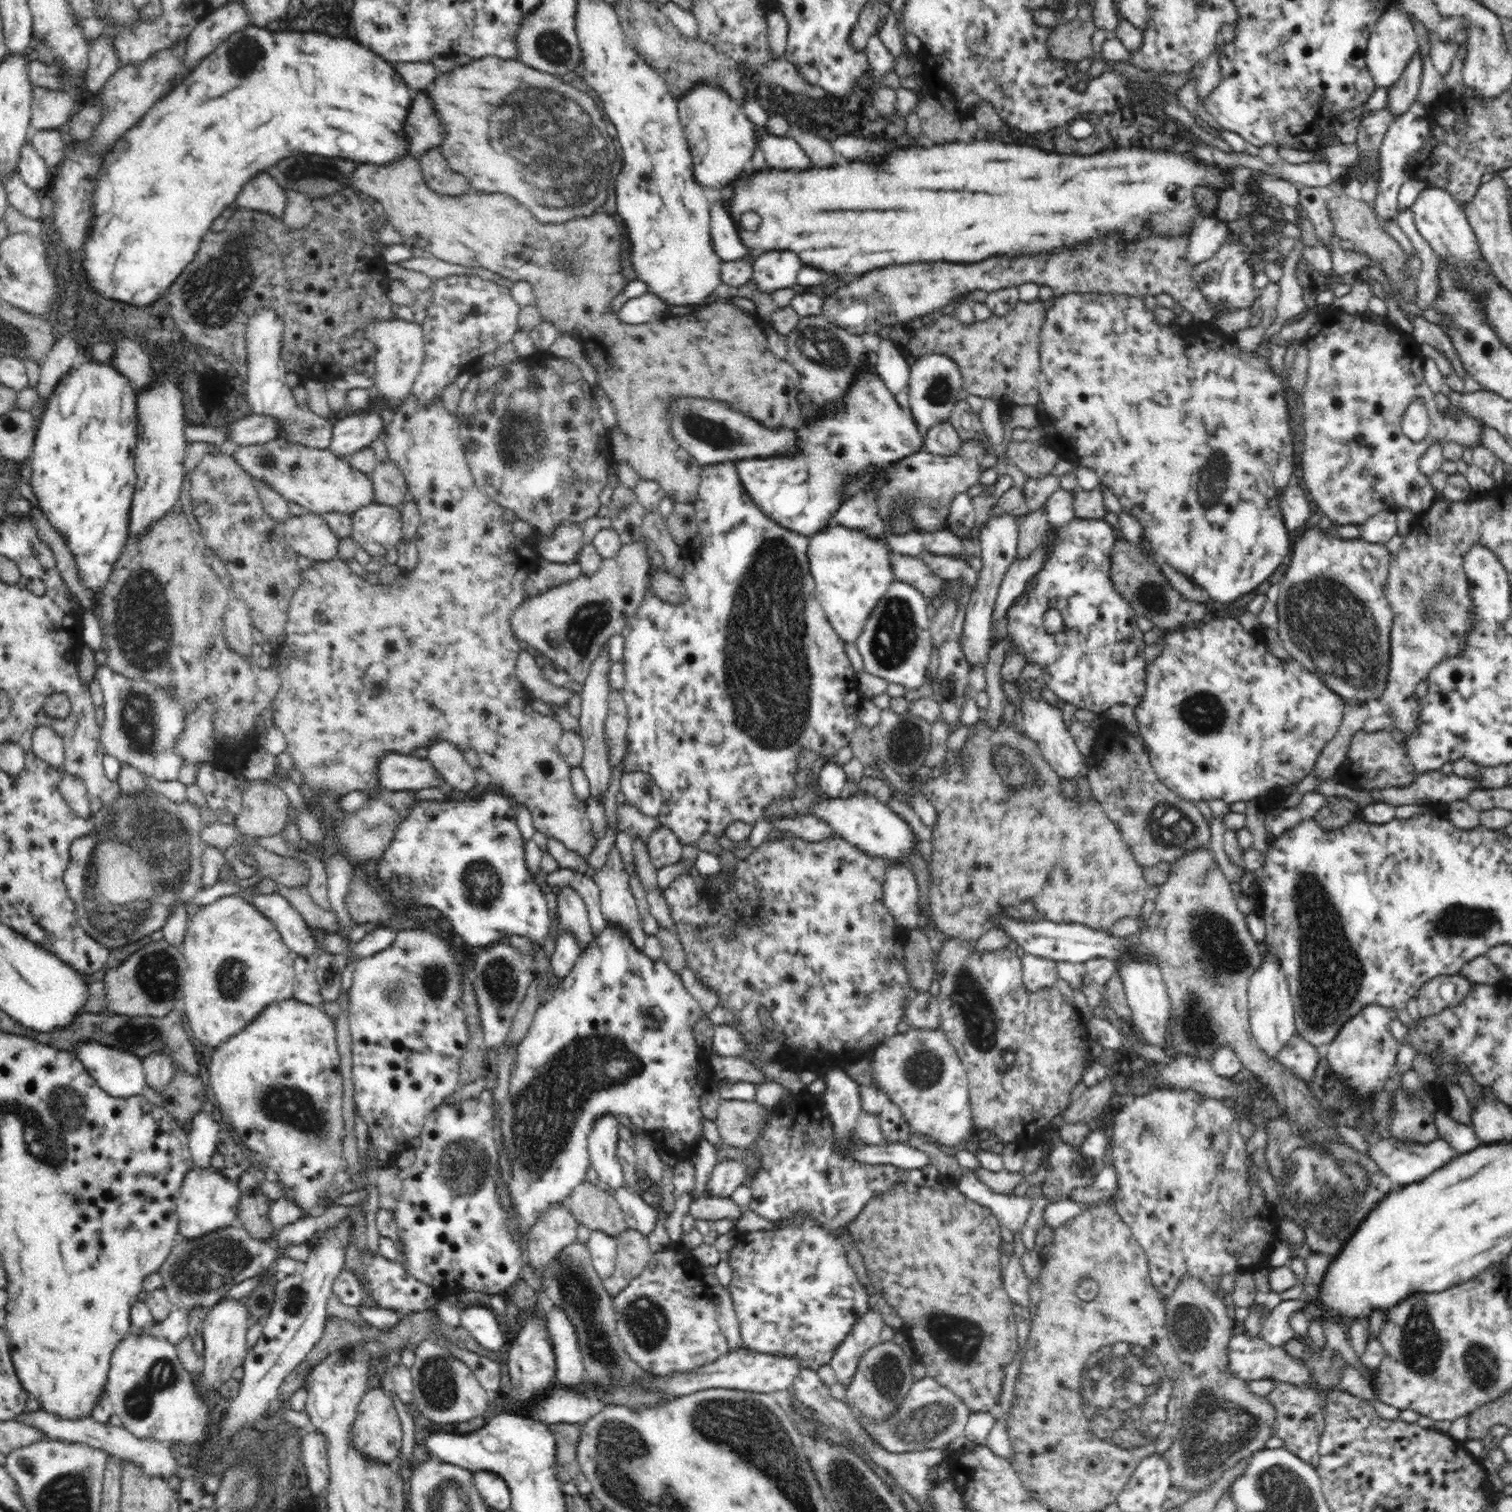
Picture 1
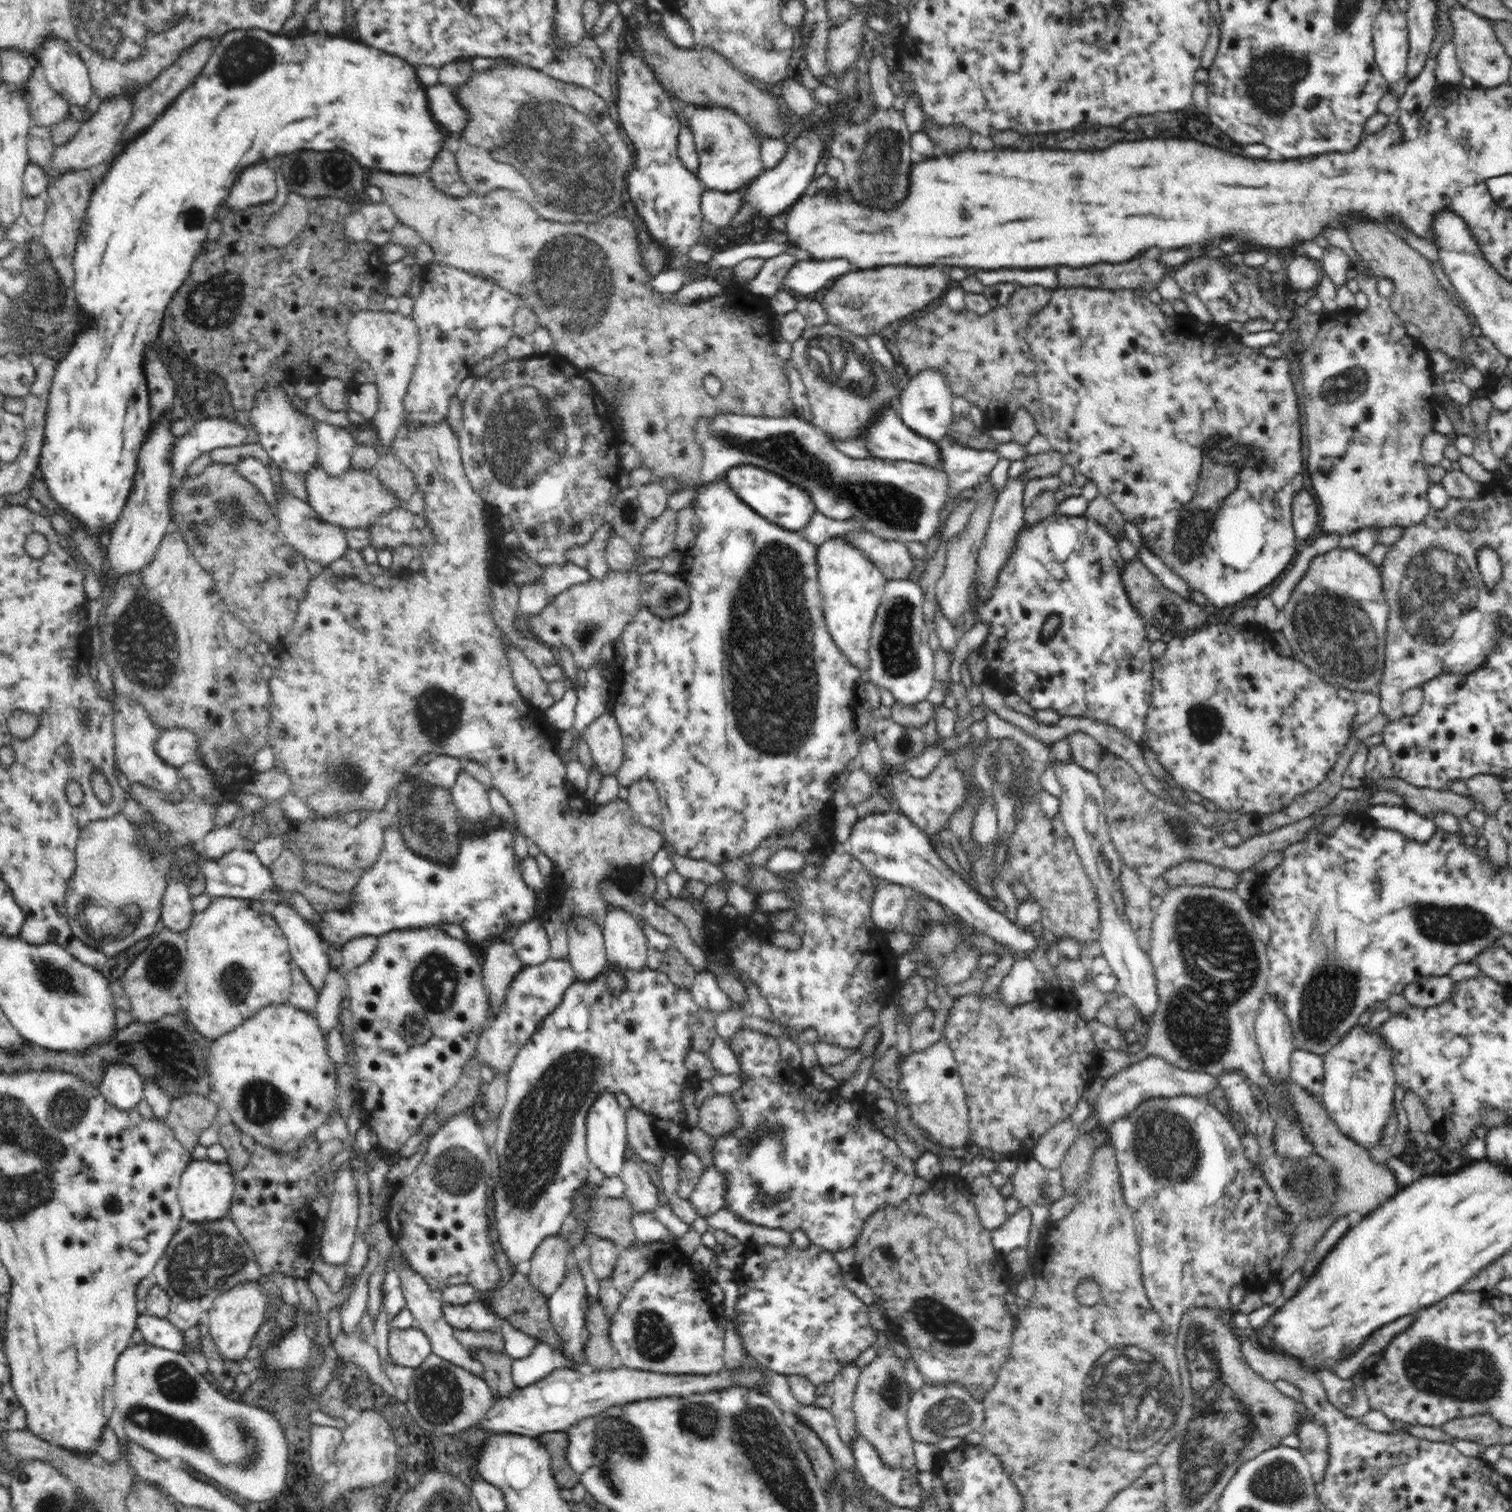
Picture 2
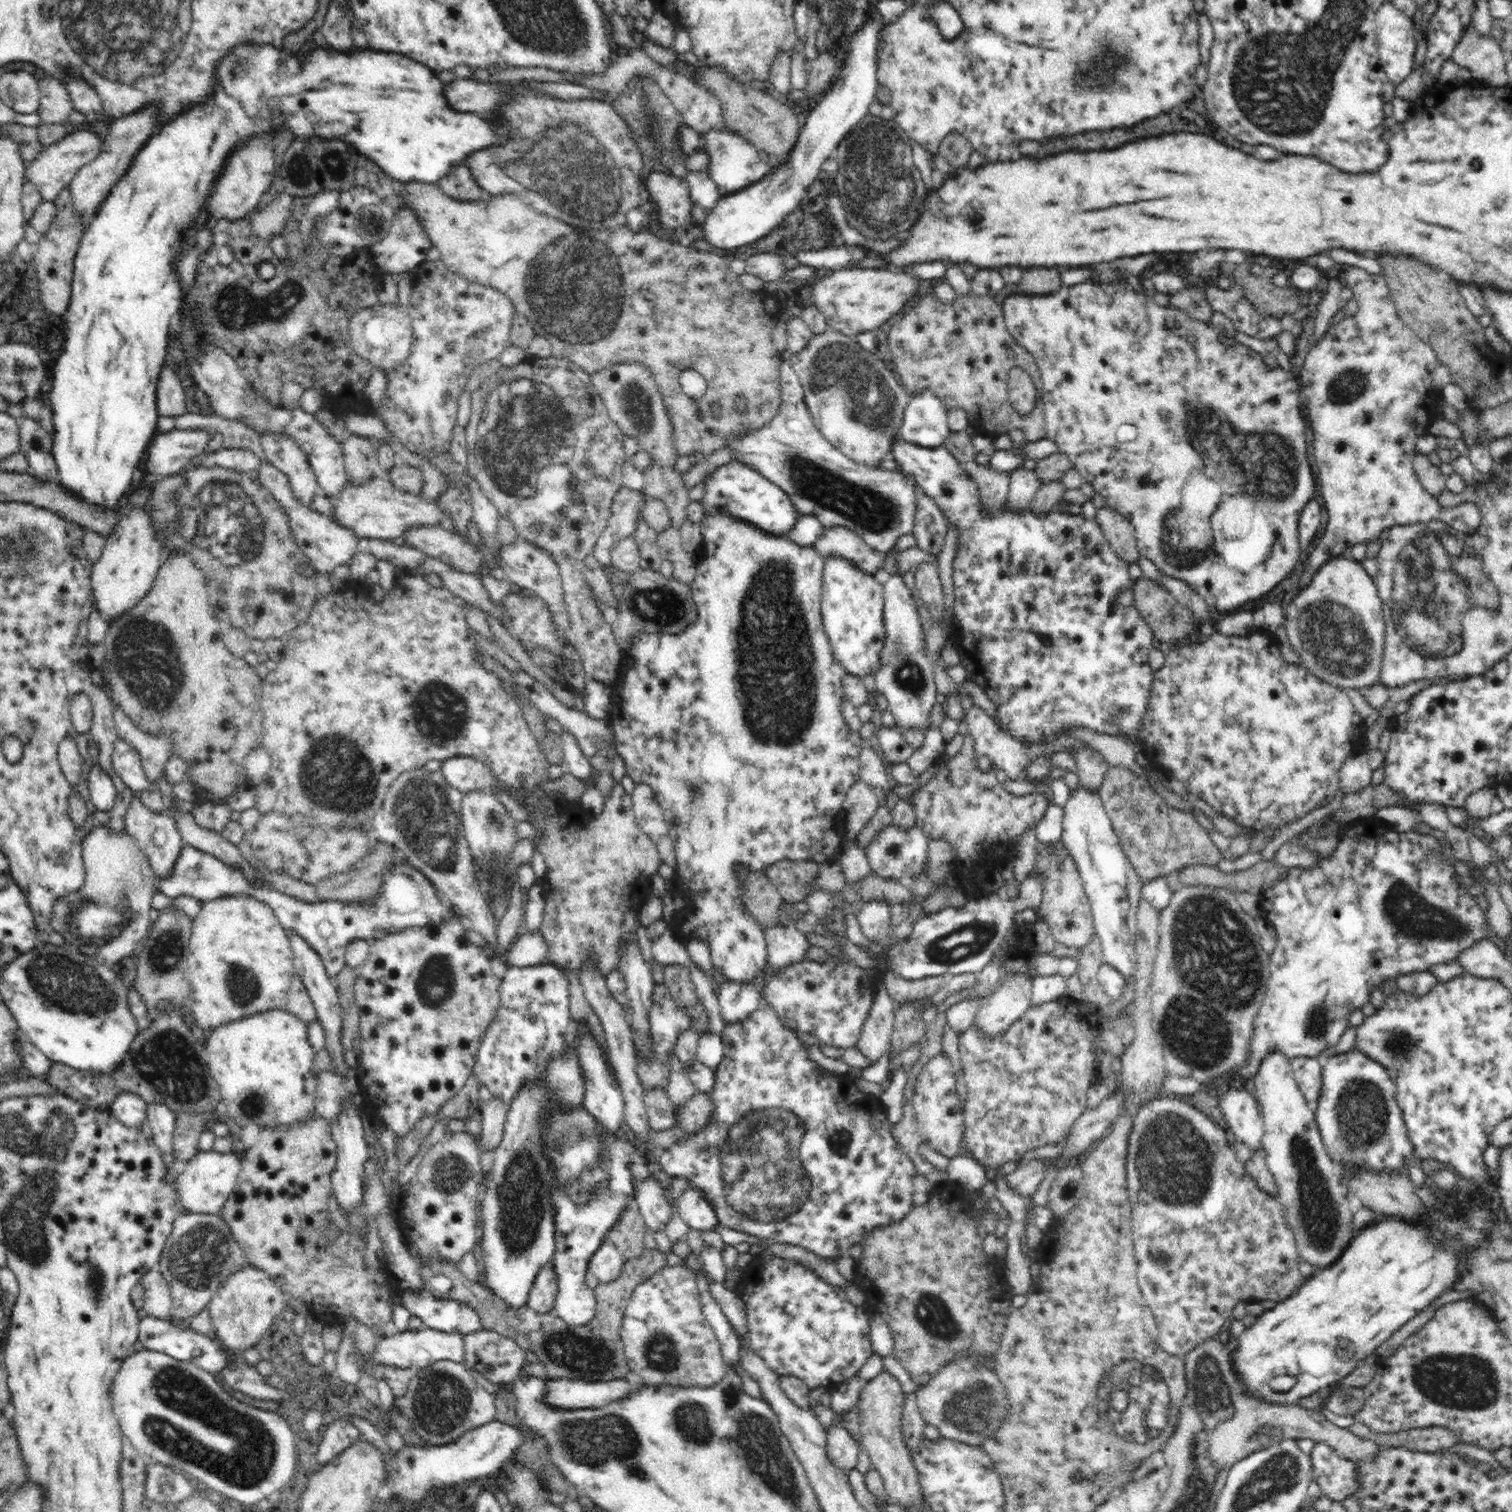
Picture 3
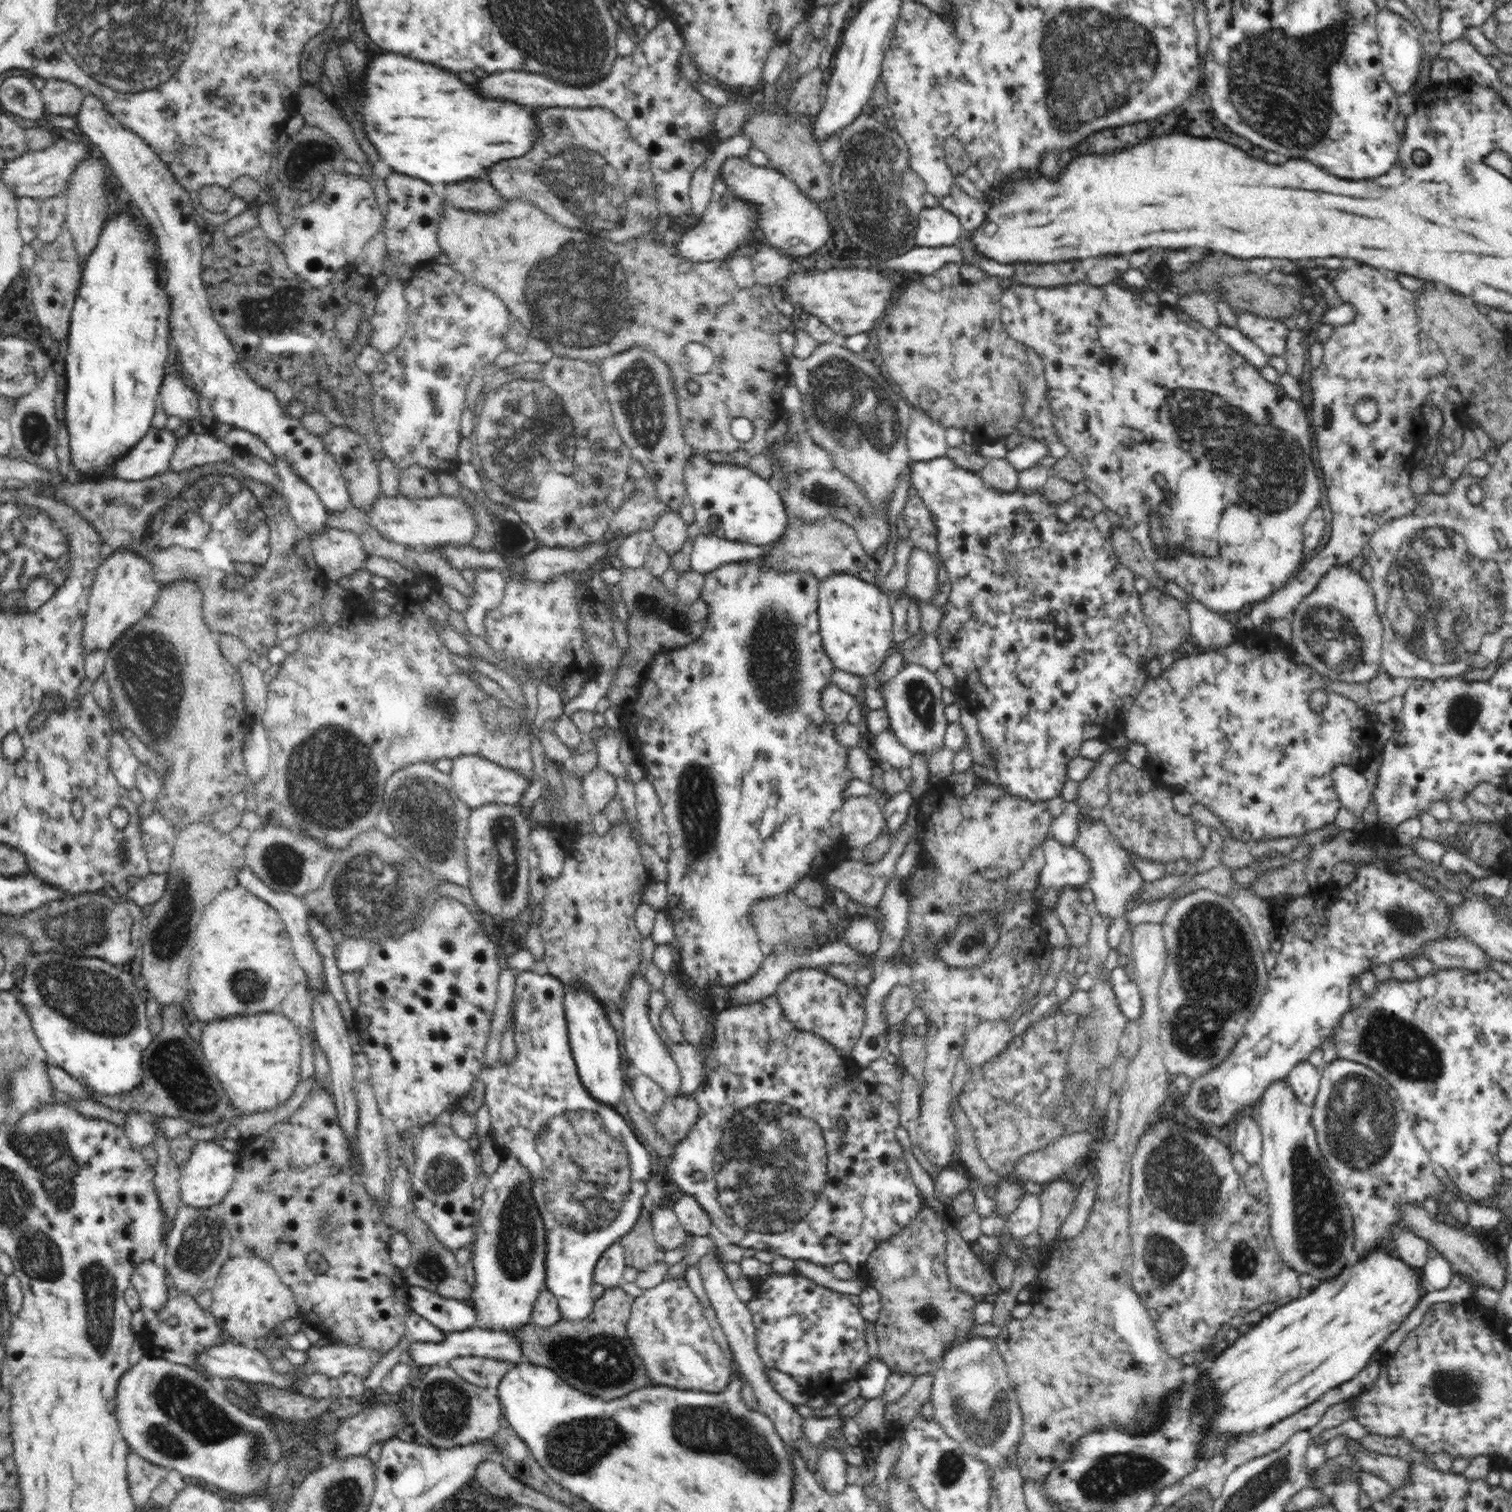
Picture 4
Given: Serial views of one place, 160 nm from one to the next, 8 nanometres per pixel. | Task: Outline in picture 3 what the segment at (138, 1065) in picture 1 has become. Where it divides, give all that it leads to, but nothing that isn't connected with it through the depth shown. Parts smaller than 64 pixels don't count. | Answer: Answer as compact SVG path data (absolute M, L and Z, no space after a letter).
M118 1092L111 1104L110 1112L124 1126L140 1129L147 1118L147 1104L136 1092Z

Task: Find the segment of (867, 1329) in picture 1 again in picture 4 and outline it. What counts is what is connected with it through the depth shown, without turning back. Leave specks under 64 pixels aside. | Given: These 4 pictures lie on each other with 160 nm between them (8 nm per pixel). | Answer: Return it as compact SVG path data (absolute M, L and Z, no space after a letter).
M824 1449L817 1464L818 1481L821 1488L828 1493L842 1493L846 1491L846 1468L849 1463L844 1453L836 1449Z

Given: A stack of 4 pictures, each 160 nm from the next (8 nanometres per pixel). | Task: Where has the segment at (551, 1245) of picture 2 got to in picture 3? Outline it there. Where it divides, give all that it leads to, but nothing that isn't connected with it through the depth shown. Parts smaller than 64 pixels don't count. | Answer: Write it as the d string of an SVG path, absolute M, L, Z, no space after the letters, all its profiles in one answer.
M553 1258L542 1266L534 1278L532 1290L528 1294L527 1306L540 1314L551 1313L557 1295L557 1278L553 1269Z

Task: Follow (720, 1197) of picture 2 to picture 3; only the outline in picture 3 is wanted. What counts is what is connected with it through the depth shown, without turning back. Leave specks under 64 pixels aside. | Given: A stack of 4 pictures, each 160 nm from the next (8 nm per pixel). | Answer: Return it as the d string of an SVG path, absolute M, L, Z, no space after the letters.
M690 1188L677 1200L677 1210L682 1220L694 1230L712 1231L718 1222L715 1210L704 1198L703 1192Z

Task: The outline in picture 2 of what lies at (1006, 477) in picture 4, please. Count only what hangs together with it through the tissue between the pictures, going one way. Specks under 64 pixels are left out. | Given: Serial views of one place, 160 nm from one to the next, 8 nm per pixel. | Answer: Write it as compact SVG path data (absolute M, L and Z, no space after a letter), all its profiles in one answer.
M988 478L982 480L976 487L976 494L974 496L976 506L971 513L966 528L948 543L945 570L936 582L935 598L938 602L938 607L942 609L942 615L946 616L950 621L958 618L967 610L970 587L974 584L977 572L978 550L984 545L996 496L996 491L994 491L994 487L992 487L992 483L990 483Z

